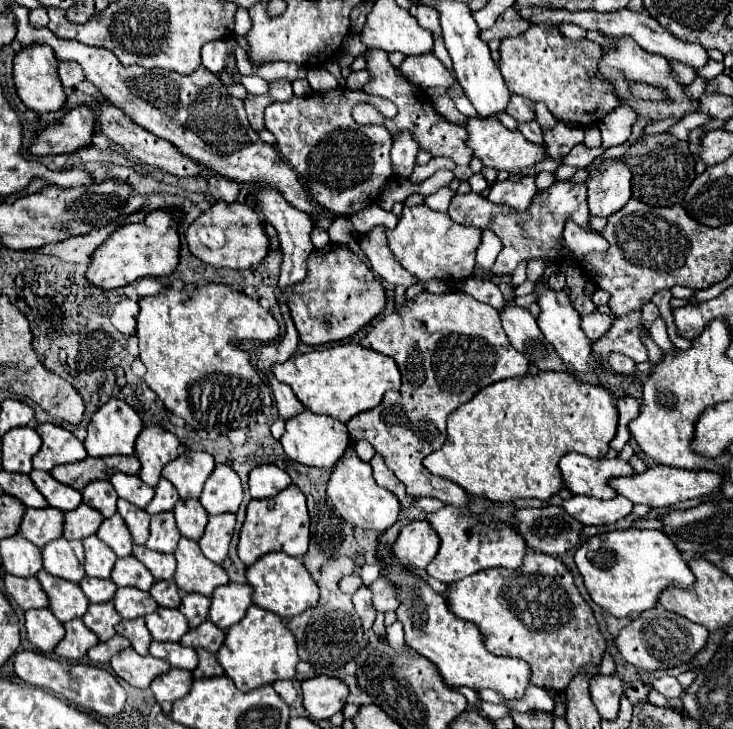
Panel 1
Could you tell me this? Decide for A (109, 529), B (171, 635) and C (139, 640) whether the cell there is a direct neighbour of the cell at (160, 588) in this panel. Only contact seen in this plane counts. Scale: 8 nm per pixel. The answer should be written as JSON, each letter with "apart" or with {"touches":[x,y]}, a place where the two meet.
{"A":"apart","B":{"touches":[168,607]},"C":"apart"}

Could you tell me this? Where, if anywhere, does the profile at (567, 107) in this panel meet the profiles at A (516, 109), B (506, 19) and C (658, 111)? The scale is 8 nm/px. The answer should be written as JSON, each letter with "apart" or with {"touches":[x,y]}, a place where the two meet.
{"A":{"touches":[523,96]},"B":{"touches":[517,35]},"C":{"touches":[604,81]}}

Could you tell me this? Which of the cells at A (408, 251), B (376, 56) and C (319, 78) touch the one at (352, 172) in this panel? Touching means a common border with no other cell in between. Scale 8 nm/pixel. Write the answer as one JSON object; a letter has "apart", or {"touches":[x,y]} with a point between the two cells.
{"A":"apart","B":{"touches":[385,98]},"C":{"touches":[325,91]}}

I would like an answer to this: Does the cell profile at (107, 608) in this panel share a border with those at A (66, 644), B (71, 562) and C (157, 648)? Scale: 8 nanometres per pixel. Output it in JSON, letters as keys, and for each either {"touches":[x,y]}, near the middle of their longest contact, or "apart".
{"A":{"touches":[90,630]},"B":"apart","C":"apart"}

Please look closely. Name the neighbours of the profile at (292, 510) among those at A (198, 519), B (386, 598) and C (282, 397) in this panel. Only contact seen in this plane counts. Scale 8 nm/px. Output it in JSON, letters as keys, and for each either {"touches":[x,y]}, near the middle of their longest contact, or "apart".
{"A":"apart","B":"apart","C":"apart"}

